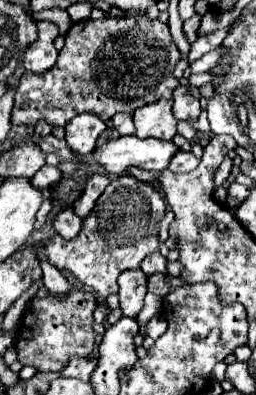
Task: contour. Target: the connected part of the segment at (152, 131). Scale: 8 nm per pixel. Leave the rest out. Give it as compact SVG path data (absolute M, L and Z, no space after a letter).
M155 101L143 105L133 113L133 123L137 129L137 137L157 137L171 141L177 133L177 119L173 115L173 101Z

